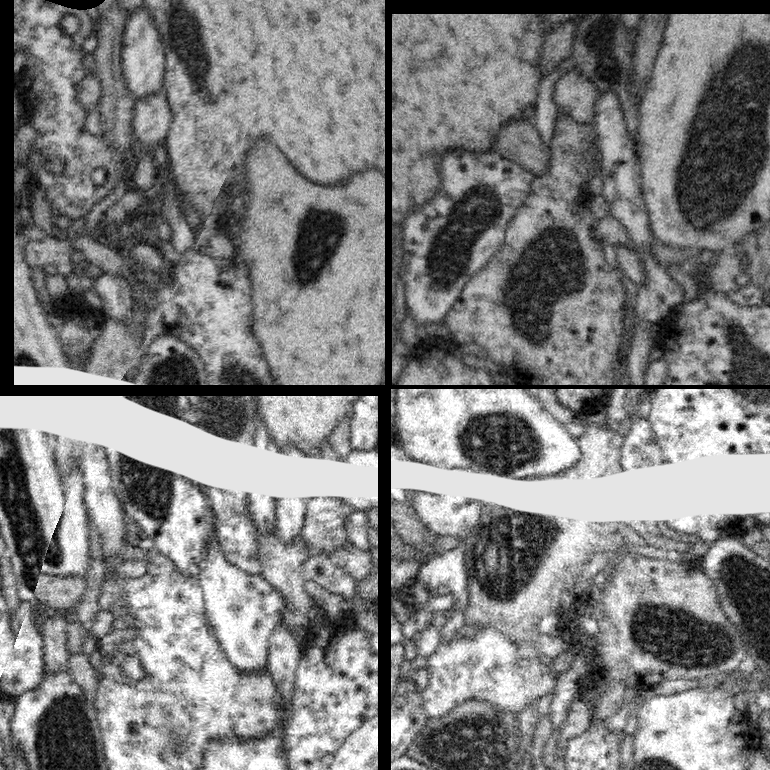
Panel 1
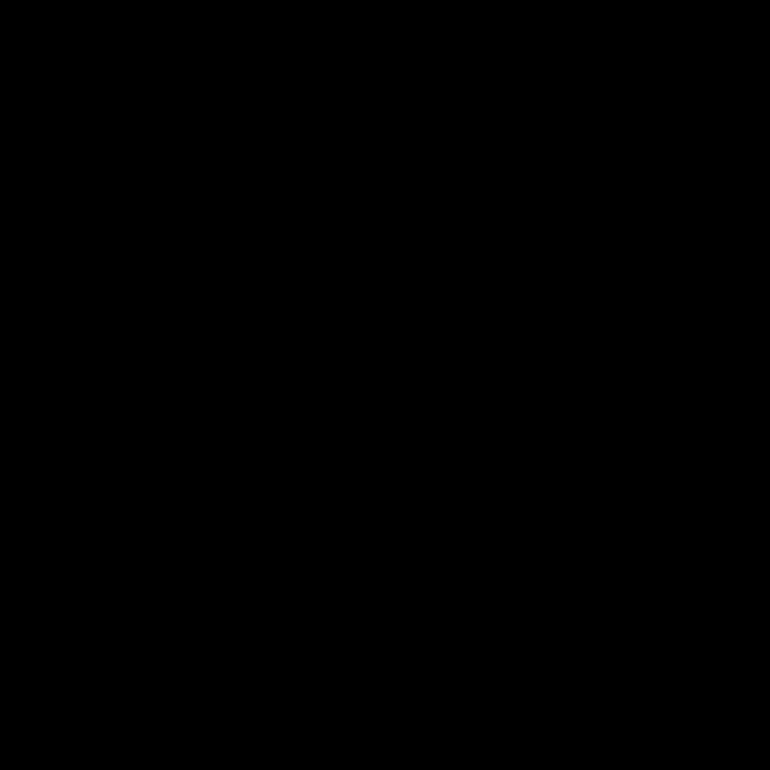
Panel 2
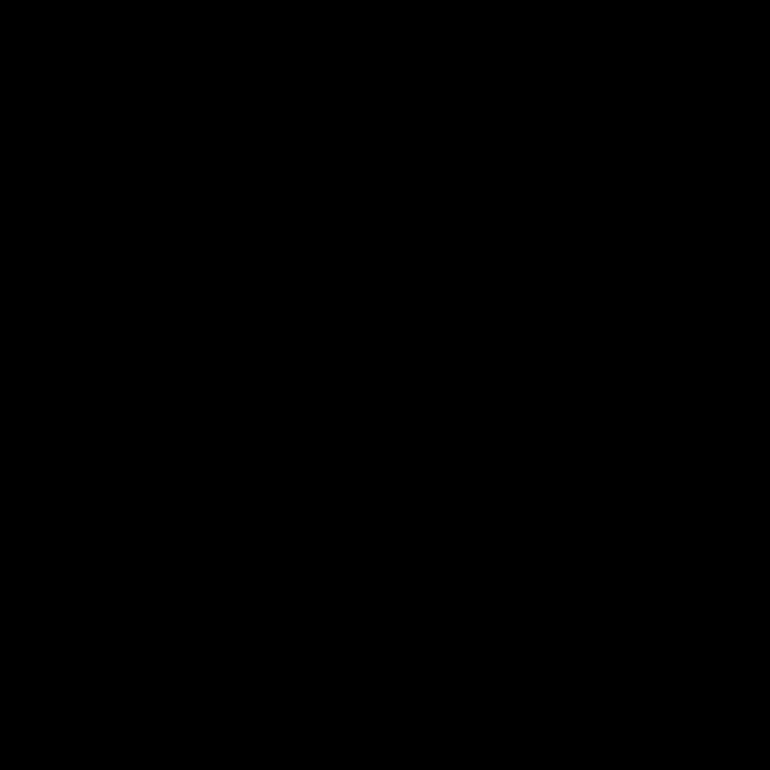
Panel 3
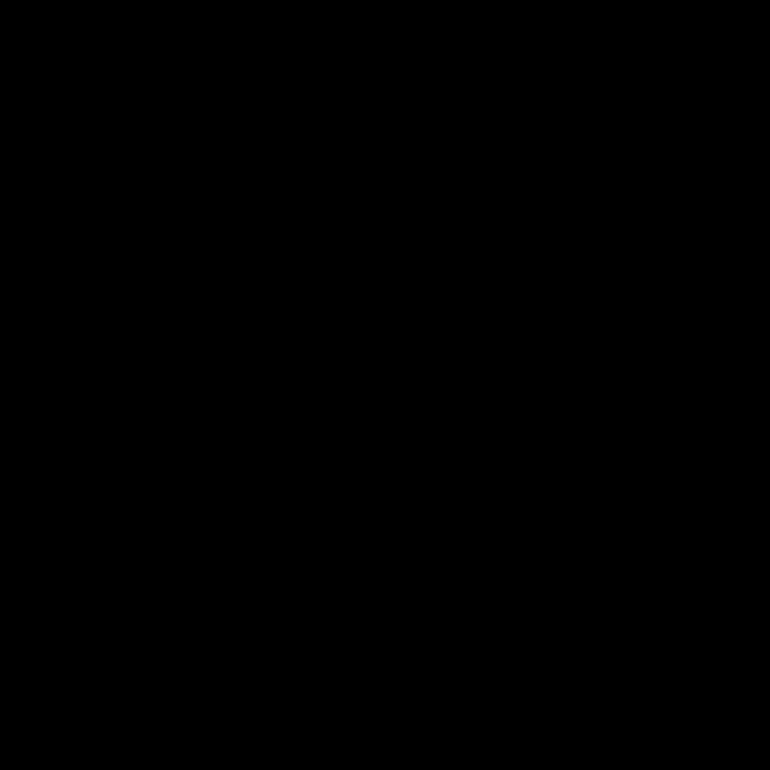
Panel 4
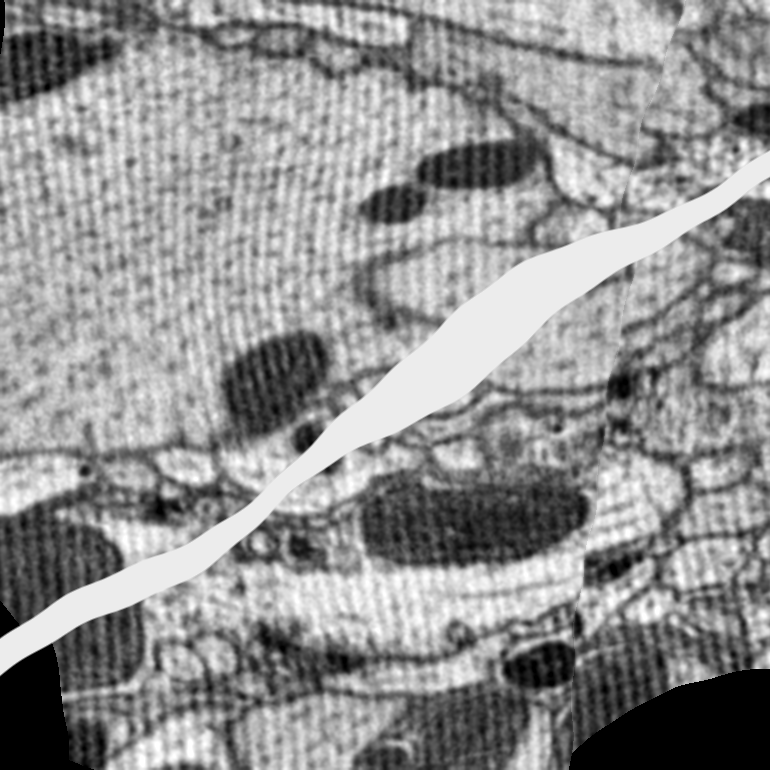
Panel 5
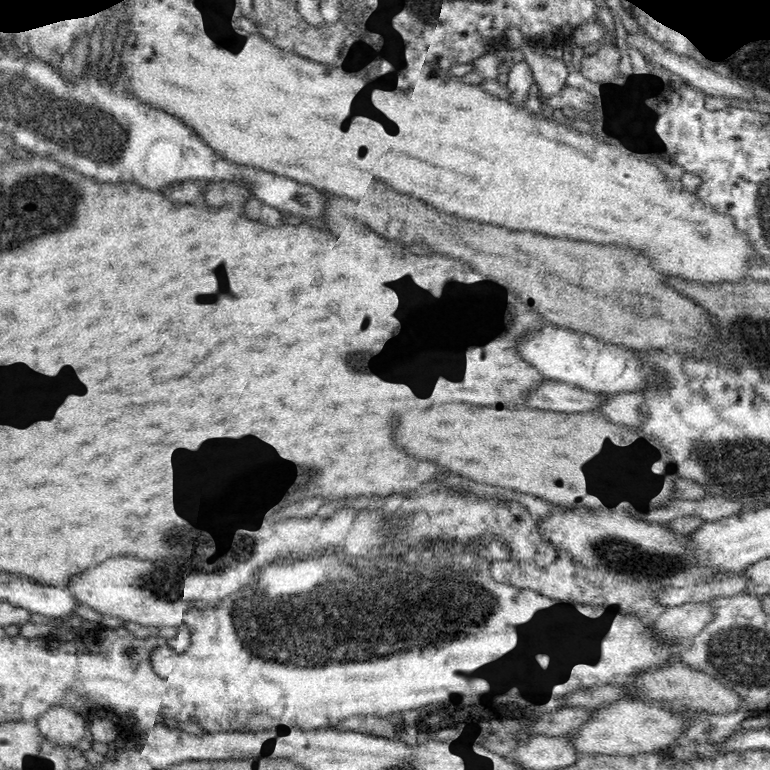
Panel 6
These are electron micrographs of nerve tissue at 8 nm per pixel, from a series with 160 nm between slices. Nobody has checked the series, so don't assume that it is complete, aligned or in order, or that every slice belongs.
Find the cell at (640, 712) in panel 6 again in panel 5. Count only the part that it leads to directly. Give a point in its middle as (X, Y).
(703, 563)

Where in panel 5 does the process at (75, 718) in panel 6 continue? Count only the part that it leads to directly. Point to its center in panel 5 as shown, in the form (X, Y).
(222, 658)

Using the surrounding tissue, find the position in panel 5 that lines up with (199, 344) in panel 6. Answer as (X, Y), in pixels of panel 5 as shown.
(265, 172)

